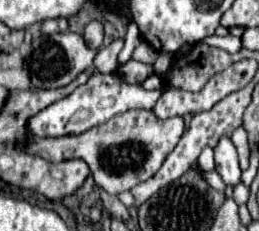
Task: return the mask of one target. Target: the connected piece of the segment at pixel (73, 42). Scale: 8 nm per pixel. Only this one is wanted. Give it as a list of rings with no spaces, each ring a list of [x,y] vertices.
[[[54,33],[46,37],[46,43],[38,43],[38,49],[26,59],[26,69],[30,73],[32,85],[38,89],[54,89],[68,85],[78,73],[92,67],[98,49],[90,49],[80,33]]]

